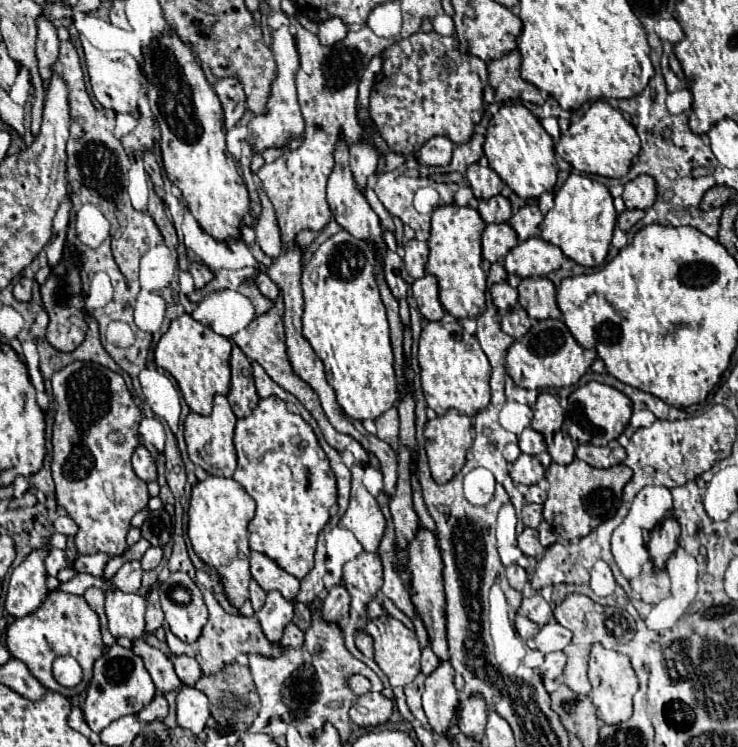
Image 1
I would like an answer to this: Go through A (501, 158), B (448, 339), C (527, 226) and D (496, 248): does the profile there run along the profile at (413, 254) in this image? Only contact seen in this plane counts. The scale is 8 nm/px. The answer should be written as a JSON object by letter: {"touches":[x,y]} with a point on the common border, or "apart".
{"A":"apart","B":"apart","C":"apart","D":"apart"}

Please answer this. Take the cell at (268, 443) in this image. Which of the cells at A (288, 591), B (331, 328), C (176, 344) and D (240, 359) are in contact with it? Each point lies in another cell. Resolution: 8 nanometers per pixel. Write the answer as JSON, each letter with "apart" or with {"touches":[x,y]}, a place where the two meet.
{"A":{"touches":[277,564]},"B":"apart","C":"apart","D":{"touches":[252,411]}}

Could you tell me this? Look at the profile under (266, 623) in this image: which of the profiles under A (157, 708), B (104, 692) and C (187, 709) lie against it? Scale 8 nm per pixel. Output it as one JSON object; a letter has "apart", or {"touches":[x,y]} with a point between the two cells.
{"A":"apart","B":"apart","C":"apart"}

